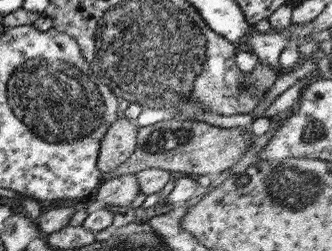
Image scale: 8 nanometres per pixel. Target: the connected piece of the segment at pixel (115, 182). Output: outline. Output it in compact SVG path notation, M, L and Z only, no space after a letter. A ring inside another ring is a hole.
M133 174L112 177L100 185L95 196L95 204L127 206L139 193L139 184Z

